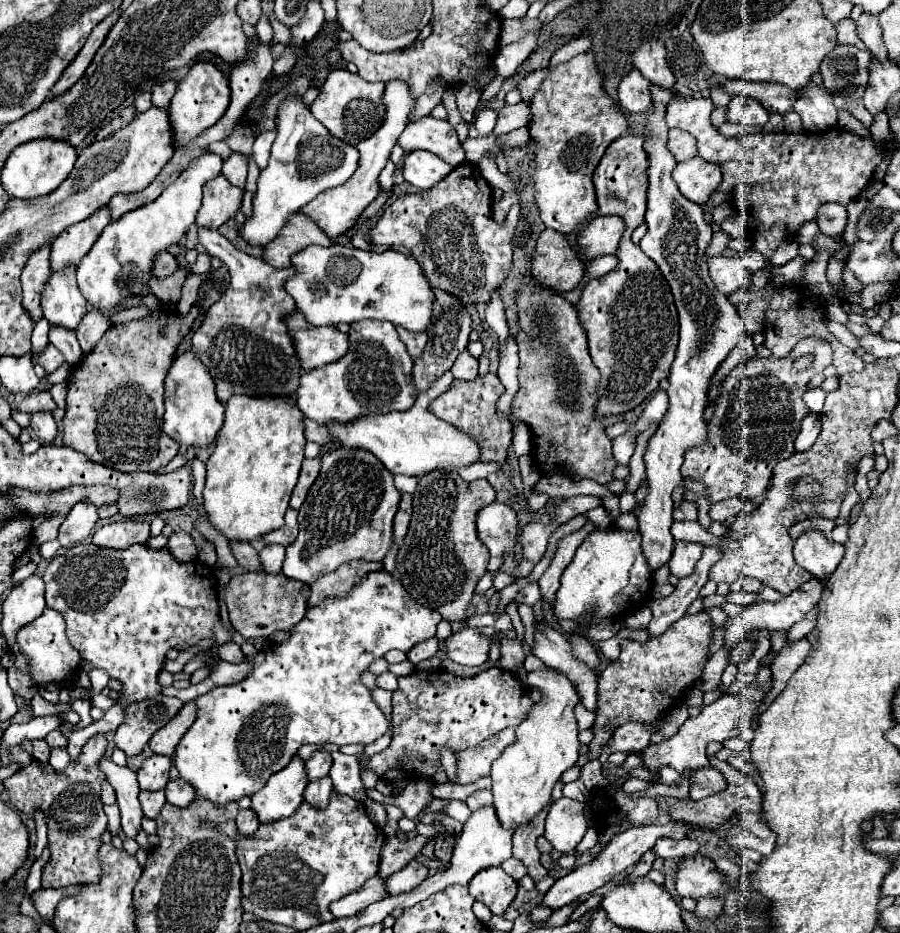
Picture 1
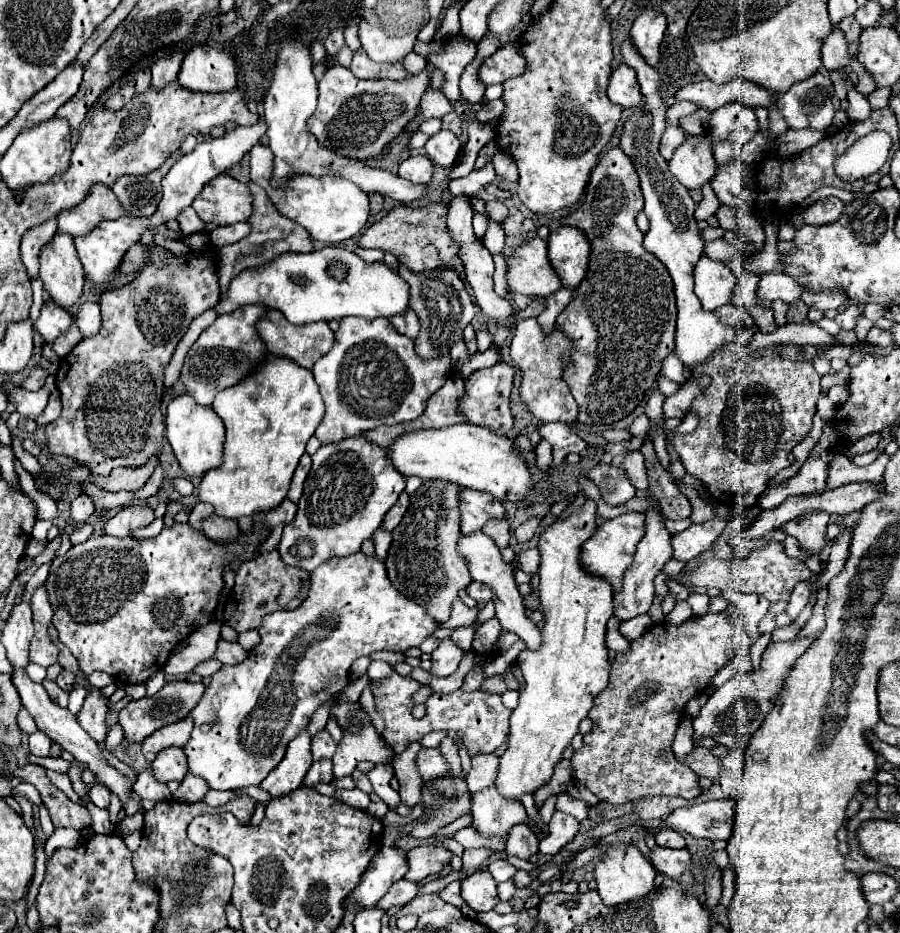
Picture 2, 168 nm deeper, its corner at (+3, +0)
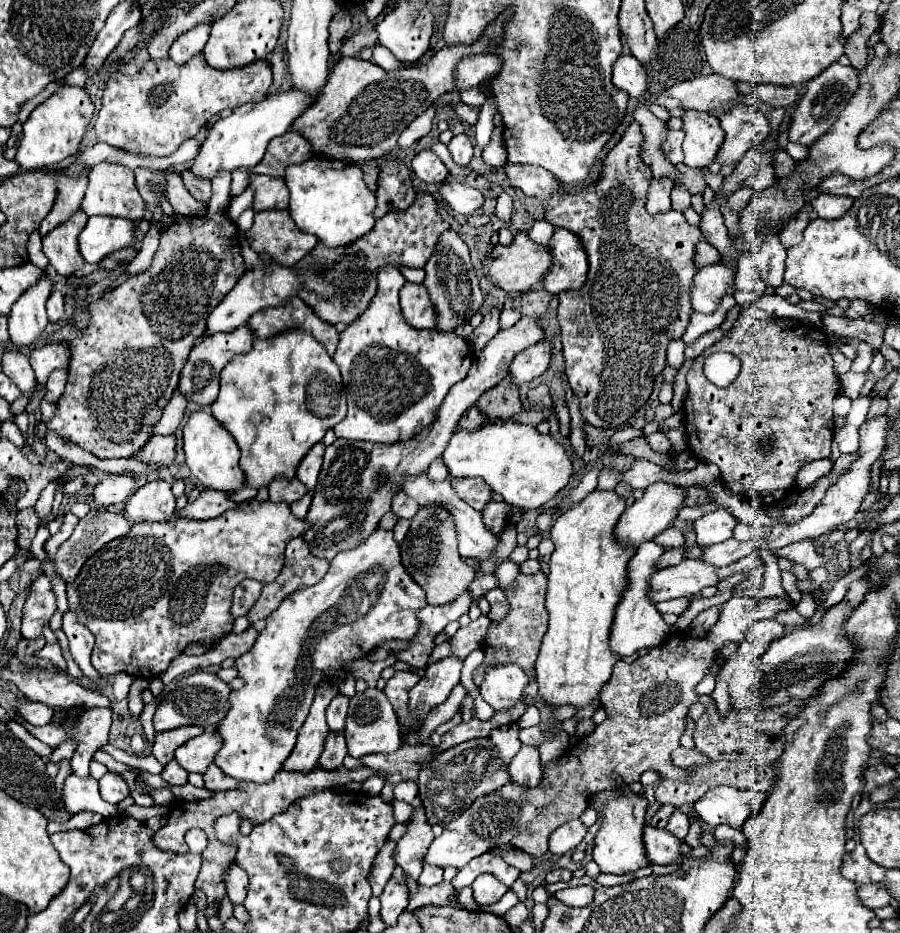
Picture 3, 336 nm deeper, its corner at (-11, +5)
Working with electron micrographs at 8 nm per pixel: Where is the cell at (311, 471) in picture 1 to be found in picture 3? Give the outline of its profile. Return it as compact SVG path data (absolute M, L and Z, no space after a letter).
M318 442L318 444L312 446L310 454L306 454L306 456L302 458L302 462L298 464L296 478L302 480L308 490L312 490L312 488L316 486L318 472L320 472L320 466L322 466L322 454L324 454L324 444Z

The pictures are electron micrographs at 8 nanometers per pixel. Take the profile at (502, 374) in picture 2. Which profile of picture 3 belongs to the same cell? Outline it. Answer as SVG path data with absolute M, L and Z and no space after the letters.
M540 340L538 344L518 354L518 358L514 358L514 362L510 364L510 374L514 384L522 386L532 378L542 376L550 364L550 356L552 356L552 344L548 340Z

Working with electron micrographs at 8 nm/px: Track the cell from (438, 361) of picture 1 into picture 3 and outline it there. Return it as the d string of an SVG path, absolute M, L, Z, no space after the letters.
M446 230L440 234L436 250L426 264L424 286L428 288L430 298L438 310L438 330L454 330L458 324L468 322L476 310L480 310L484 296L478 286L478 276L472 268L468 246L454 230Z

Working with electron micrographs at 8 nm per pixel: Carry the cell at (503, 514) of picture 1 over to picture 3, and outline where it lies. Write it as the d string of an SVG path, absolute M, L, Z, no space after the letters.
M450 478L454 492L468 502L474 510L482 510L486 502L490 502L490 486L482 482L482 478Z

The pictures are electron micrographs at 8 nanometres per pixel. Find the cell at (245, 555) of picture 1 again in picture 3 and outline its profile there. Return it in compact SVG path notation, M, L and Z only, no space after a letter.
M202 490L198 500L192 504L186 504L182 510L176 510L168 520L178 520L178 518L194 518L194 520L210 520L218 518L226 510L234 508L236 502L228 498L226 492L216 492L216 490Z

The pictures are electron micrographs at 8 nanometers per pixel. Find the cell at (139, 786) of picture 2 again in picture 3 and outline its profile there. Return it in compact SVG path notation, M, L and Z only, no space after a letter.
M170 760L170 762L164 766L162 778L164 778L168 784L182 786L182 784L188 782L188 772L186 772L186 770L176 762L176 760Z

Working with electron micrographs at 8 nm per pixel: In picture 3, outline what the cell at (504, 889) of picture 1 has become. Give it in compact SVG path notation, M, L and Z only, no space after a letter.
M490 874L478 876L470 888L474 890L474 900L476 900L480 906L490 906L490 904L498 902L498 900L508 892L508 886L502 886L502 884L500 884L494 876L490 876Z

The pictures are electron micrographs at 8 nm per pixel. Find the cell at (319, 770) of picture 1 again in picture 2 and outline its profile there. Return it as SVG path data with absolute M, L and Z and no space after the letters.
M322 731L312 739L312 759L320 761L320 759L330 759L336 751L336 743L332 741L332 737Z

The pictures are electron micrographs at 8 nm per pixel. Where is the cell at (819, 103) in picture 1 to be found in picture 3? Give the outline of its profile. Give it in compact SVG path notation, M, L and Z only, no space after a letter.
M834 62L820 76L810 80L806 84L806 94L802 96L798 108L792 114L788 140L810 146L816 138L826 134L826 130L830 130L830 126L838 120L838 114L842 112L842 106L846 106L846 102L850 100L850 94L854 94L856 84L858 84L858 70L854 66L842 66L838 62Z

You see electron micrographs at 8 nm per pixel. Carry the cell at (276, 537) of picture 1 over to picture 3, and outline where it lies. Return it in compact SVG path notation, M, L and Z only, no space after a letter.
M284 476L274 478L274 482L270 482L270 500L272 502L296 502L306 494L306 486L302 486L302 482L298 482L298 478L286 480Z

